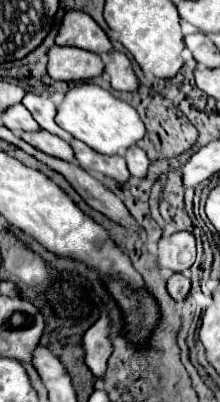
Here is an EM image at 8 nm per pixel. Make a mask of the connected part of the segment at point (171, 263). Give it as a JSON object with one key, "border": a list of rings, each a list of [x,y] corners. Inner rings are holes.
{"border":[[[174,232],[158,240],[158,262],[172,272],[186,272],[196,258],[194,236],[190,232]]]}

